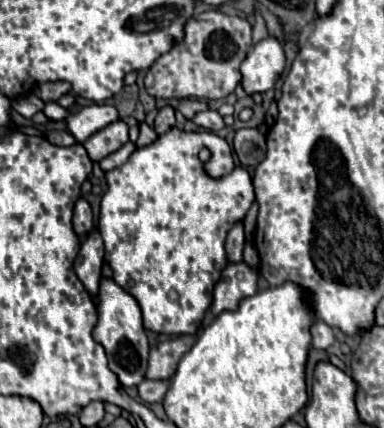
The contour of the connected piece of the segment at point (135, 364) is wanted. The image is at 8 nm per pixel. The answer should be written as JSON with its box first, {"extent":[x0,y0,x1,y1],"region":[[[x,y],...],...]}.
{"extent":[93,278,149,386],"region":[[[103,278],[97,292],[97,324],[93,328],[93,338],[103,344],[109,356],[109,368],[117,374],[123,386],[137,386],[145,378],[145,364],[149,354],[147,336],[141,322],[141,308],[133,296],[129,296],[115,280]]]}

